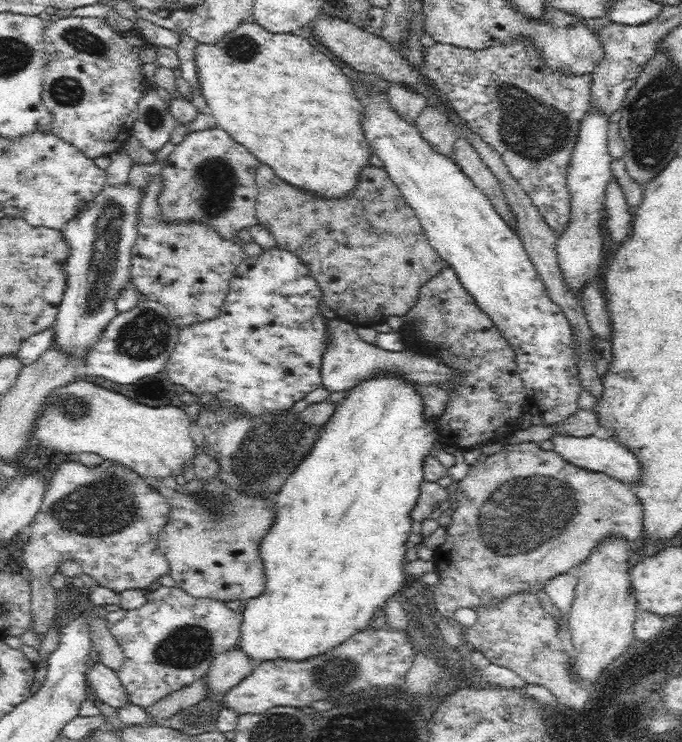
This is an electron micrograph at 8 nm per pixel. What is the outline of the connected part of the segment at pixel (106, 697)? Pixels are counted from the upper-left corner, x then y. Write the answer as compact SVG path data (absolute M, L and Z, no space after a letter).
M91 662L87 668L88 686L92 689L92 697L112 708L118 710L125 707L129 702L126 689L122 686L117 672L102 664L102 662Z

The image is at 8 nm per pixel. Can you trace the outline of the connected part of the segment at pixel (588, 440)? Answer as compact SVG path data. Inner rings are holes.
M554 434L550 440L553 441L554 448L564 460L580 467L594 472L603 472L610 476L621 480L627 484L636 484L640 480L642 474L642 465L638 461L638 457L630 452L630 449L618 441L614 437L600 439L592 435L589 437L577 437L566 434Z

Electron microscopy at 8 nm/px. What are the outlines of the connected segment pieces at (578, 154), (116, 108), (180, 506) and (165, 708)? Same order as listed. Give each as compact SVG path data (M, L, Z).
M590 109L581 120L578 140L569 158L569 171L567 174L567 188L571 194L571 217L566 230L556 241L558 253L558 264L562 271L567 287L578 297L584 284L595 282L598 278L598 266L602 260L602 236L600 235L600 220L602 210L605 210L605 192L608 183L613 180L611 162L614 158L610 156L607 147L608 118L602 112Z
M70 15L45 23L48 62L43 73L42 104L52 113L51 131L91 159L112 154L124 147L138 117L139 101L150 89L149 82L142 75L139 54L145 43L139 35L136 28L127 32L118 31L99 16L82 18Z
M216 476L205 481L196 478L189 482L180 480L169 500L170 522L160 532L157 544L168 560L169 575L174 579L175 586L189 596L222 602L247 601L260 596L265 590L267 579L259 549L275 522L274 500L274 496L266 498L262 495L248 495L244 491L228 487Z
M204 678L182 687L178 691L171 692L158 703L148 708L148 715L152 717L152 724L167 724L171 716L180 712L183 708L198 704L208 694L208 685Z

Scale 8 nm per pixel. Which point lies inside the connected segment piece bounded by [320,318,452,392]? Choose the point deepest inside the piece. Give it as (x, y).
(348, 361)

